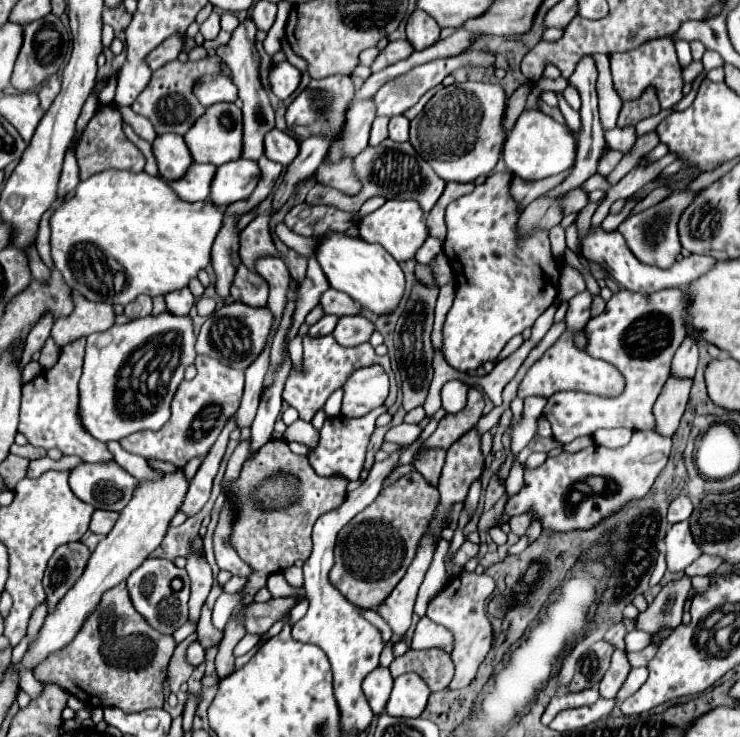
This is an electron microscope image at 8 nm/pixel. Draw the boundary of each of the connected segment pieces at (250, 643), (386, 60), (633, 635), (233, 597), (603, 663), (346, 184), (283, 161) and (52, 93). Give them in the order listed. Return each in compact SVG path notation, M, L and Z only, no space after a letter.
M246 635L236 647L234 647L234 657L240 657L240 655L246 655L252 647L256 647L258 645L258 641L260 641L260 637L258 635Z
M406 39L390 41L390 43L386 45L386 49L382 49L382 51L378 53L378 57L374 59L374 63L370 65L370 71L376 73L376 71L380 71L380 69L384 69L384 67L388 67L388 65L392 65L392 63L398 63L398 61L406 59L412 51L414 51L414 49L412 49L412 45L410 45Z
M634 629L626 635L626 651L642 651L650 643L652 635L640 629Z
M223 592L218 597L212 609L212 623L218 630L224 631L233 609L241 602L242 598L242 592L233 594Z
M604 639L592 643L576 663L576 671L574 671L574 679L570 683L570 691L580 693L584 689L596 687L610 667L612 651L614 651L614 645L604 641Z
M346 159L342 163L338 163L336 167L334 165L324 165L320 167L320 171L316 171L318 175L318 181L322 183L328 183L332 187L338 187L340 191L350 191L350 193L356 193L360 189L356 177L352 175L352 159Z
M272 129L264 139L264 153L268 159L280 163L282 167L288 167L298 155L298 143L288 133Z
M52 75L52 77L48 77L48 79L42 83L42 87L40 87L40 91L38 91L38 97L40 97L40 107L44 107L44 111L52 105L54 97L58 95L58 91L60 91L60 77Z

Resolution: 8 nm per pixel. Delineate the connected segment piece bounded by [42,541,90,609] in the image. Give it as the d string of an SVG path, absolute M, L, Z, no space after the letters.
M80 541L60 545L54 551L52 561L48 561L48 567L44 571L44 581L42 581L46 597L48 597L48 605L50 605L48 609L52 609L58 603L58 599L64 597L68 587L76 583L76 579L86 567L88 557L90 557L90 551Z

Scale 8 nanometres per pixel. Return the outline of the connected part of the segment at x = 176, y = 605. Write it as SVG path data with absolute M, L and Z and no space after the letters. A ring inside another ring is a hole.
M148 557L126 581L130 599L140 611L140 615L146 617L146 621L160 633L170 635L174 629L184 625L188 621L188 597L190 597L190 579L186 569L176 567L168 559L158 559L158 557ZM172 583L182 583L180 589L174 589Z

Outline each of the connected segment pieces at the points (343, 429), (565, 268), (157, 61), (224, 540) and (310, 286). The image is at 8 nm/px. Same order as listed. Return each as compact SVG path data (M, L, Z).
M378 407L374 411L370 411L364 417L358 419L346 419L342 415L338 417L330 417L324 421L324 427L320 429L320 441L318 447L310 453L310 465L314 467L314 471L318 475L330 475L330 473L346 473L346 477L358 479L364 467L364 455L366 455L366 447L370 441L370 435L374 431L374 421L378 415L386 413L386 407Z
M562 265L562 273L560 273L560 299L572 299L576 293L584 291L586 283L584 283L584 275L570 267L570 265Z
M172 35L172 37L168 37L166 41L162 41L156 49L152 49L152 51L148 53L148 59L146 59L148 67L150 67L152 71L156 71L156 69L162 67L164 63L176 59L178 53L180 53L180 49L182 49L182 43L184 43L184 37L182 37L182 35Z
M226 501L222 513L220 513L220 521L218 527L214 531L214 553L216 553L216 563L220 569L230 571L232 575L240 575L240 577L248 577L252 573L252 569L236 555L236 551L228 545L228 533L232 531L230 521L234 519L234 505L230 505L230 501Z
M310 257L310 263L308 263L308 273L306 273L306 279L296 287L296 311L292 315L292 331L288 331L288 339L284 341L284 351L286 355L288 353L288 345L290 341L298 335L298 329L300 325L304 323L304 317L308 315L310 309L314 309L318 305L318 299L320 295L330 287L320 263L316 257Z

